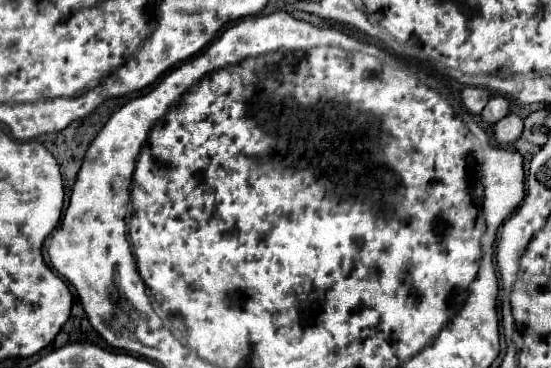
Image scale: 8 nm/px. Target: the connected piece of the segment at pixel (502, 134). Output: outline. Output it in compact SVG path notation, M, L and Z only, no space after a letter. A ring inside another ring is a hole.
M508 114L504 116L500 122L494 124L494 138L500 146L508 146L514 144L520 136L522 136L522 118L516 114Z

